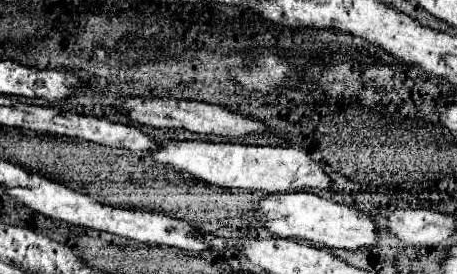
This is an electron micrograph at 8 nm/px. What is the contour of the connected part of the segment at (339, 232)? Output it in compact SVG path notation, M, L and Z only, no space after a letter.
M286 193L266 195L260 201L258 213L262 215L264 227L278 237L298 237L312 241L320 247L360 251L364 247L378 247L378 227L374 219L354 207L322 199L314 193Z

